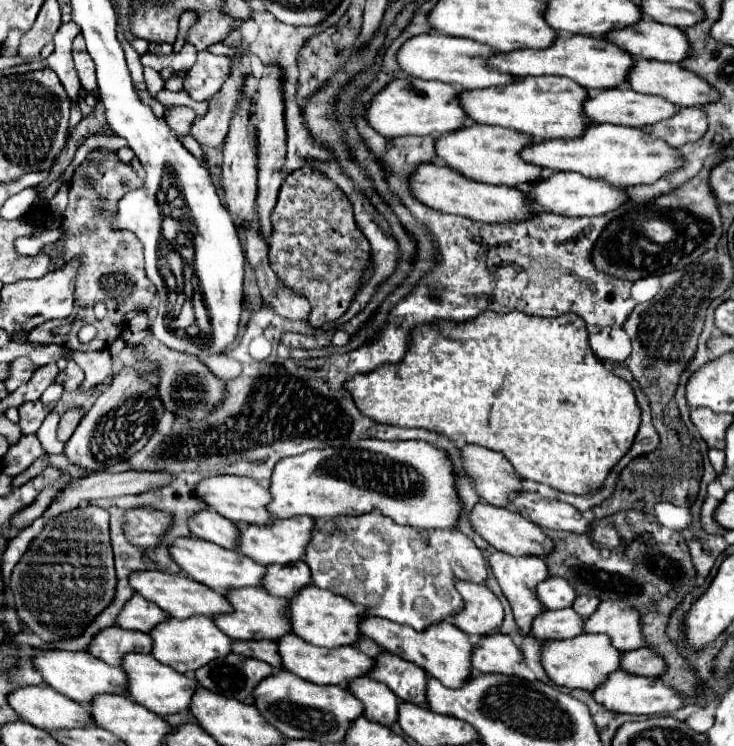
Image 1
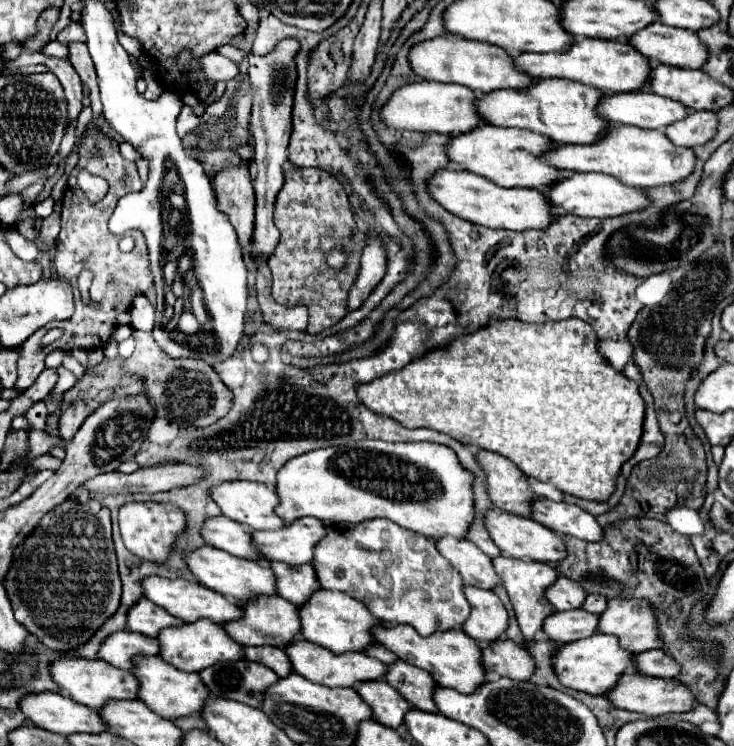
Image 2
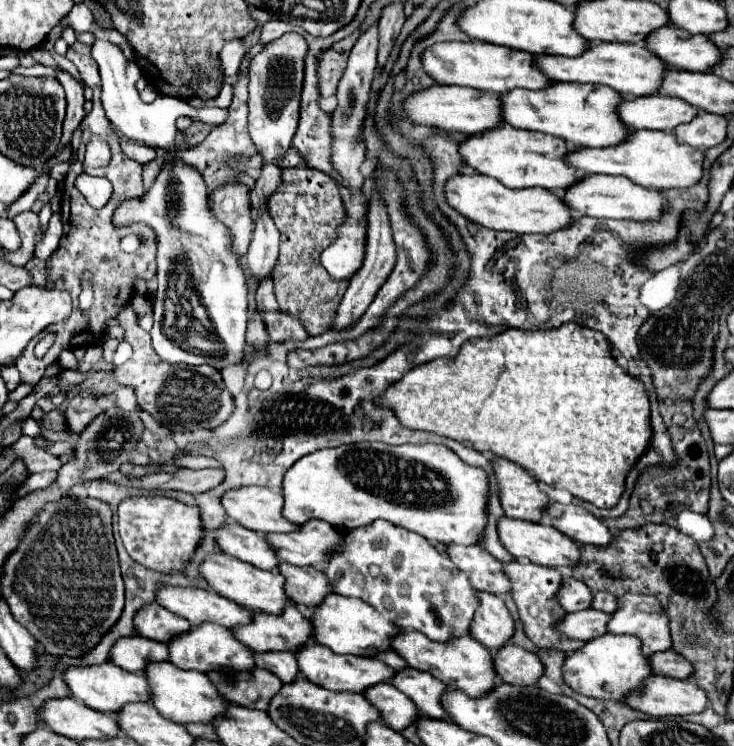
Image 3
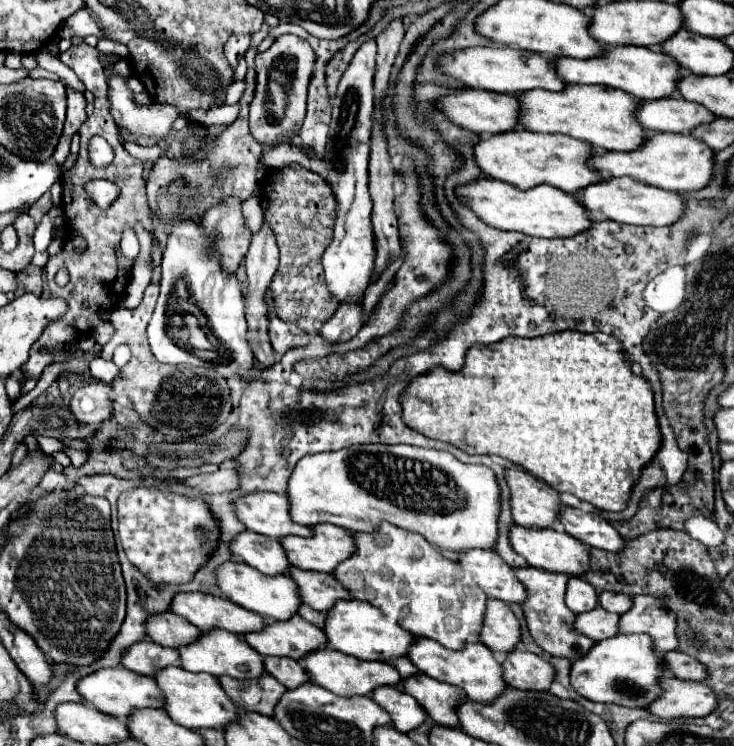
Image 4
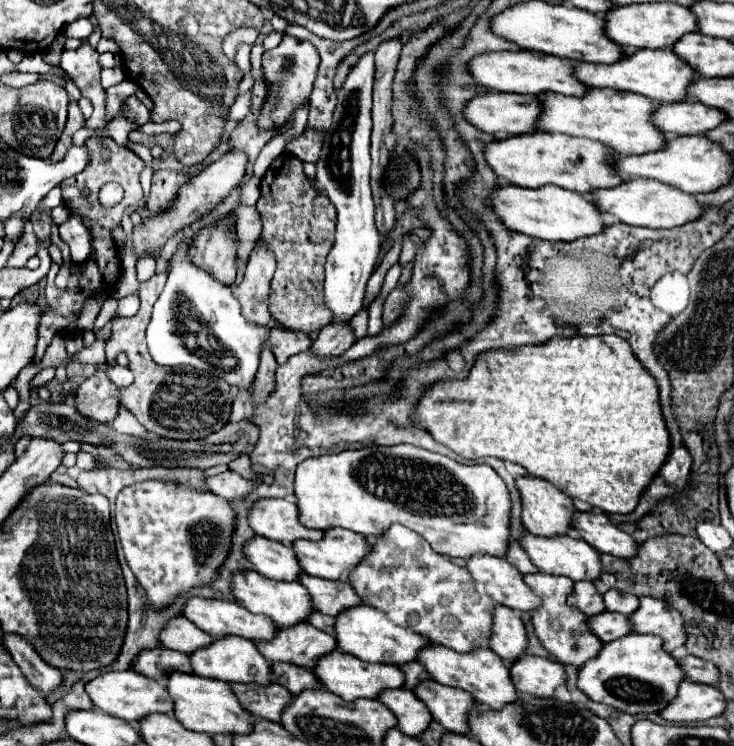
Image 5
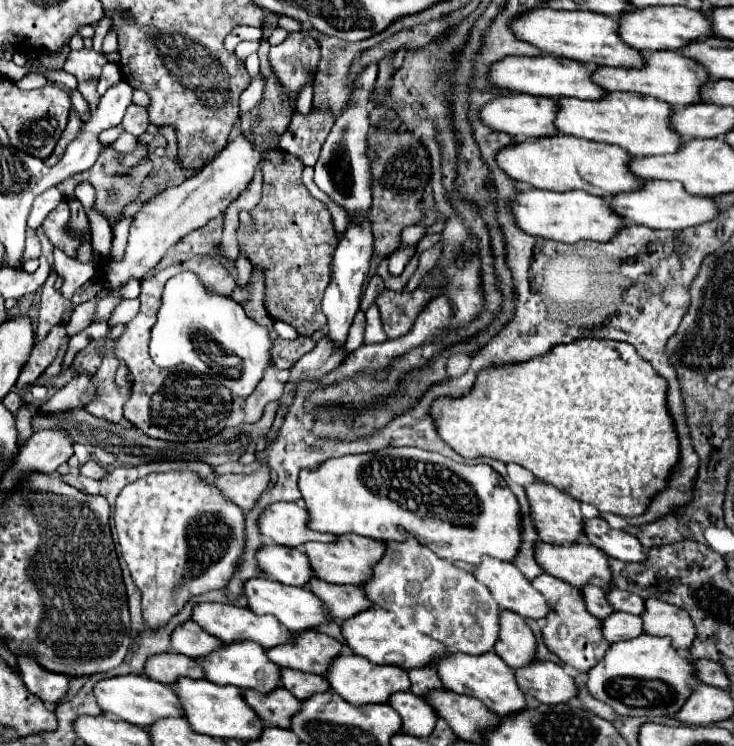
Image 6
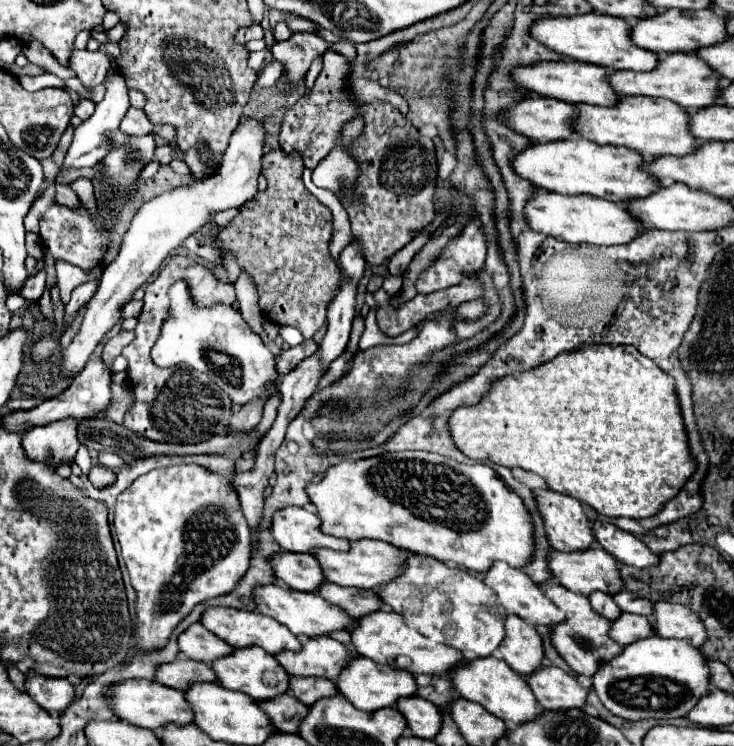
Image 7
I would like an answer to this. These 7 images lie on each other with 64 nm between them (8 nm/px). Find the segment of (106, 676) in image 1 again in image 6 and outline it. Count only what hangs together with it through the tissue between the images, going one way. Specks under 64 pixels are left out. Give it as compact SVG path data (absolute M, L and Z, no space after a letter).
M126 674L126 676L102 678L94 684L94 696L96 696L96 702L104 714L108 714L112 718L126 720L136 726L144 726L144 728L146 728L146 724L152 724L152 720L180 716L180 700L176 700L172 686L150 680L148 676Z

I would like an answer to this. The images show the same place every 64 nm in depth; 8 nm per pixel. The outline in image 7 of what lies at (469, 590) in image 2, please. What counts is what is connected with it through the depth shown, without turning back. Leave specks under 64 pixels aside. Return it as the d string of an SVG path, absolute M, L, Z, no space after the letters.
M510 614L504 620L504 630L506 636L498 646L504 662L522 676L540 668L544 650L534 624L528 624L526 620Z

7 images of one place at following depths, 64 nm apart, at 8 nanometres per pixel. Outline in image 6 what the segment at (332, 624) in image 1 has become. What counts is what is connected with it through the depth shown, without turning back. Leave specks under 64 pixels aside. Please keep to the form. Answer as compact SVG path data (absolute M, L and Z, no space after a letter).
M378 606L358 612L358 616L346 618L340 626L342 626L342 636L344 636L346 646L354 654L364 656L374 664L392 664L392 666L400 666L400 668L408 670L408 668L430 666L438 656L446 654L446 648L440 642L436 642L420 632L410 632L410 630L398 626L394 622L394 616L386 610L380 610Z

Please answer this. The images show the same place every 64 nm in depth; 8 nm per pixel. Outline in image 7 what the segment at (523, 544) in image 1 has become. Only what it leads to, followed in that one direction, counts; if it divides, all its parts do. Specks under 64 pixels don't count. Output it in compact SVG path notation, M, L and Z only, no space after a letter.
M600 546L576 550L576 552L550 550L546 556L546 562L548 562L548 570L552 572L554 580L572 592L580 592L580 594L588 596L594 590L602 590L606 594L616 594L622 590L620 588L620 576L616 572L616 560L612 556L608 556L608 552L604 552Z

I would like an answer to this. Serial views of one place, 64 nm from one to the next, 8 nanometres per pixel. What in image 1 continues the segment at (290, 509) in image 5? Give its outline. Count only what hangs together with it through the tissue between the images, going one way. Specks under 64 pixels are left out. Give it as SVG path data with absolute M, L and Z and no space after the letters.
M232 474L208 476L208 478L202 478L196 484L196 494L208 504L208 508L216 510L220 516L224 516L232 522L248 522L248 524L268 524L268 522L272 522L272 518L266 512L270 492L264 484L260 484L252 478L232 476Z

